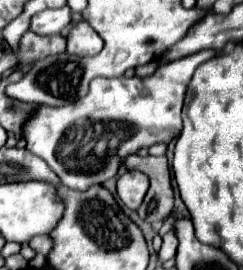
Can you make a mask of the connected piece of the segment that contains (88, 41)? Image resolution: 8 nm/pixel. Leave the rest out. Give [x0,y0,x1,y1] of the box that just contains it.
[68,20,102,56]

